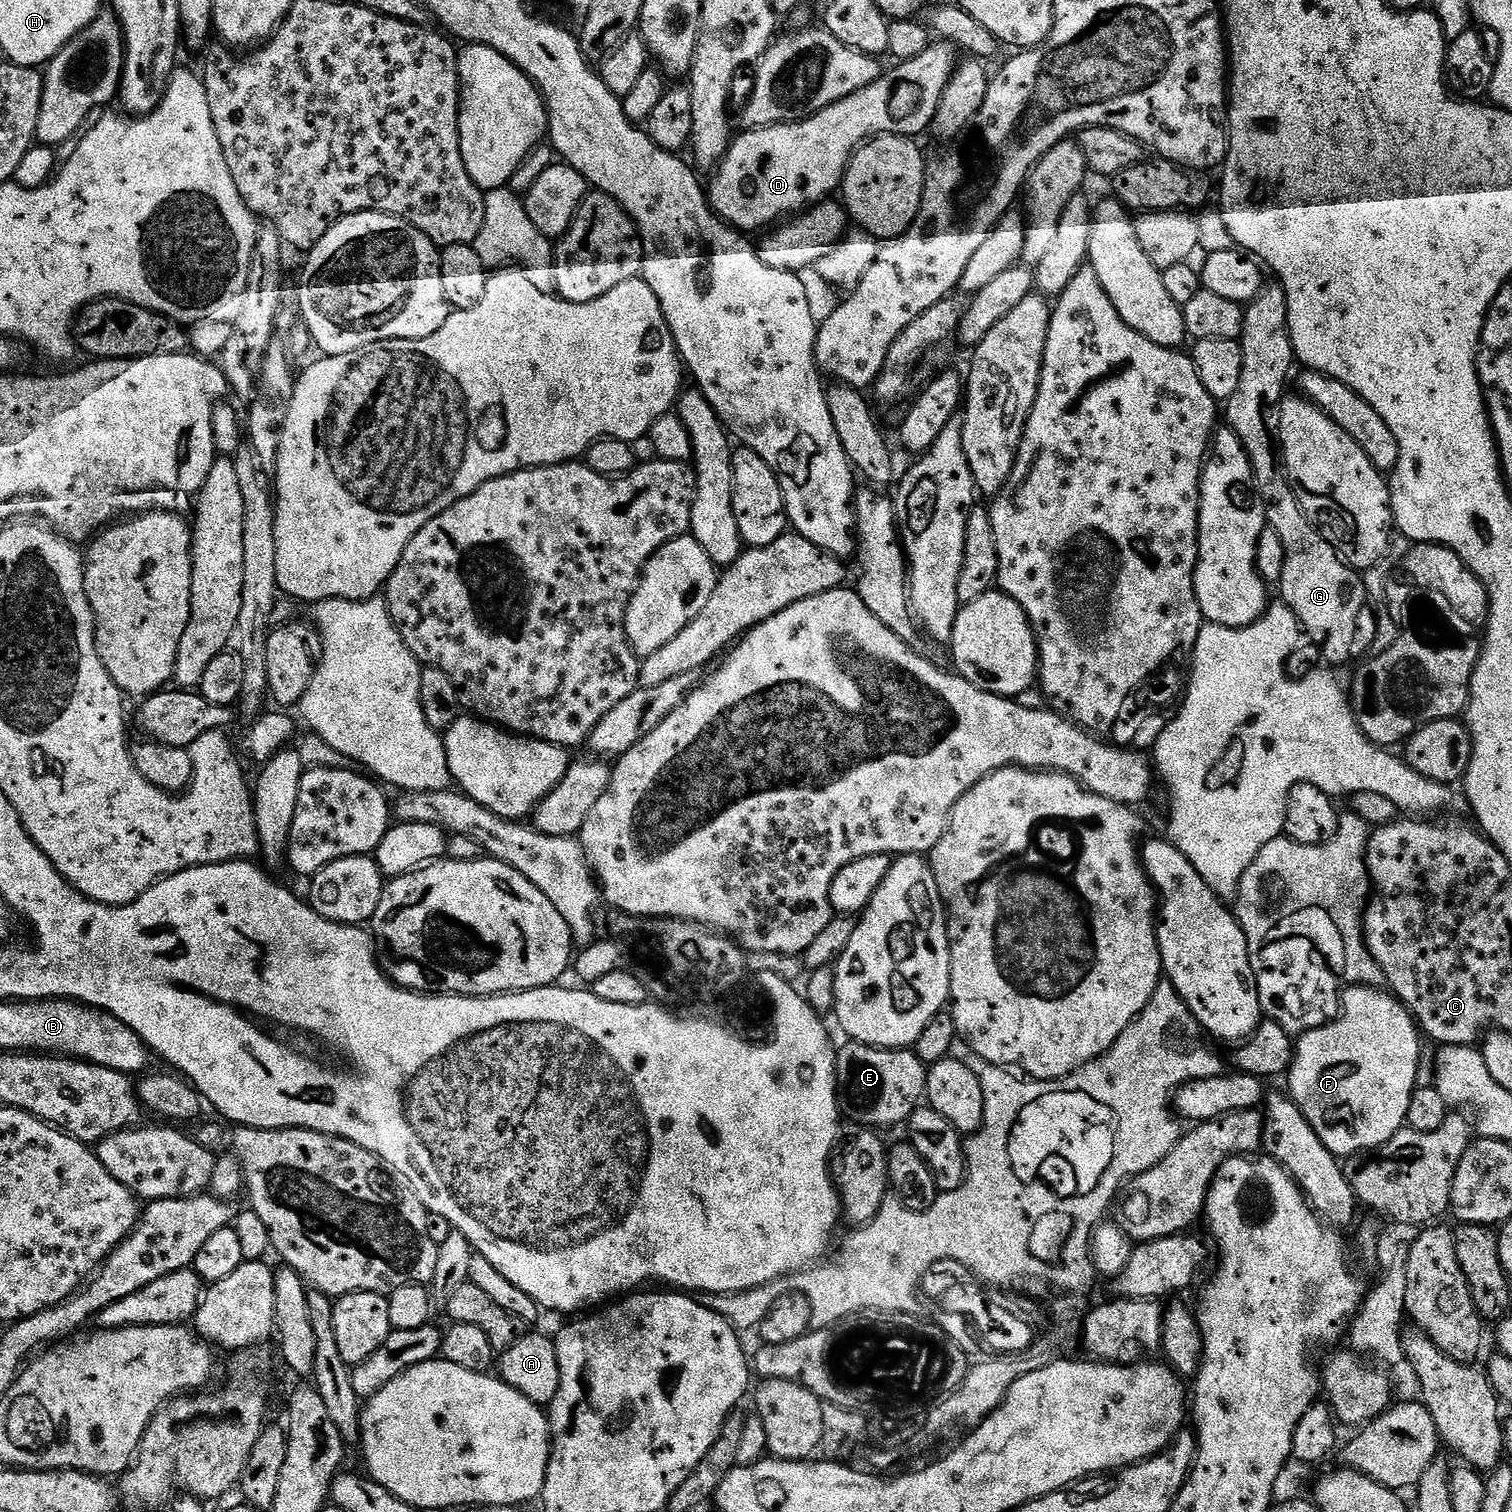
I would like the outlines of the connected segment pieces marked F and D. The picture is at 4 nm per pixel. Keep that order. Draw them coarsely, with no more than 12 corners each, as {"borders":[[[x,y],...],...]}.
{"borders":[[[1349,985],[1303,1033],[1288,1094],[1331,1153],[1407,1123],[1422,1036]],[[929,43],[795,122],[749,127],[711,173],[752,234],[841,187],[881,134],[933,127],[957,49]]]}

